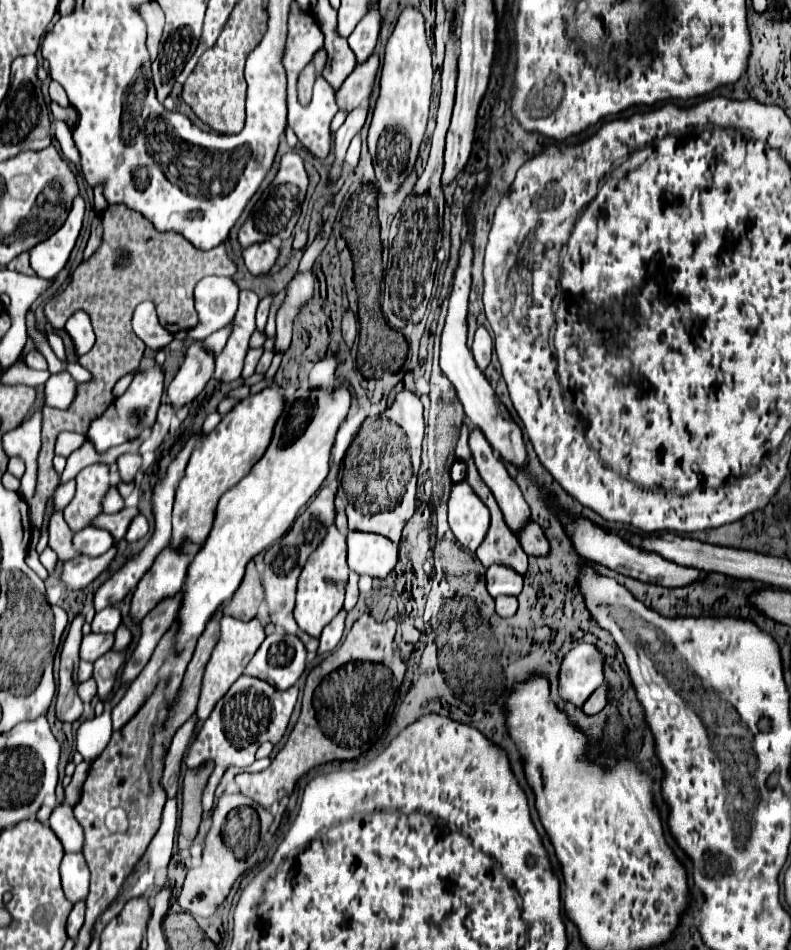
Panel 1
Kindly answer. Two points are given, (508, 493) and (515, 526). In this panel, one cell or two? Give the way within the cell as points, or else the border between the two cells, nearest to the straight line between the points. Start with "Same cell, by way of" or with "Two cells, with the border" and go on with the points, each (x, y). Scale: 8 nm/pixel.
Same cell, by way of (510, 510)

